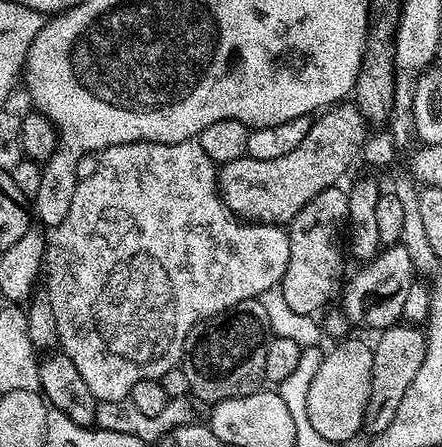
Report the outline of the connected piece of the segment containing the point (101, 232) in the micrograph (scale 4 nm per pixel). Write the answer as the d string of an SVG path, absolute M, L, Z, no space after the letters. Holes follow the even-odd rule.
M184 141L182 143L122 143L116 147L108 147L106 151L98 156L99 164L88 173L87 176L80 178L75 184L73 202L69 205L69 213L65 215L65 221L61 225L50 228L49 234L45 239L45 283L47 288L45 294L47 300L53 305L53 317L57 317L57 333L59 334L59 347L62 354L77 365L77 370L81 373L81 378L85 380L85 385L93 392L93 397L100 404L119 403L130 396L133 385L137 381L146 379L160 380L162 375L168 373L174 367L180 366L183 362L183 352L179 349L179 343L171 343L167 339L167 334L158 334L159 327L167 323L167 311L163 311L163 303L171 299L171 295L187 295L191 291L191 283L195 279L203 279L199 275L199 267L191 267L187 263L187 275L167 275L167 267L175 263L175 255L195 255L195 259L207 259L207 243L223 243L223 283L219 287L227 287L227 291L219 291L215 299L223 299L223 295L231 295L231 283L239 283L239 295L247 295L250 299L259 299L261 295L271 287L282 284L283 274L289 265L289 241L290 234L282 226L269 223L240 221L227 208L219 193L219 180L217 178L217 165L205 154L205 149L201 149L198 141ZM167 279L183 279L183 283L167 283Z

